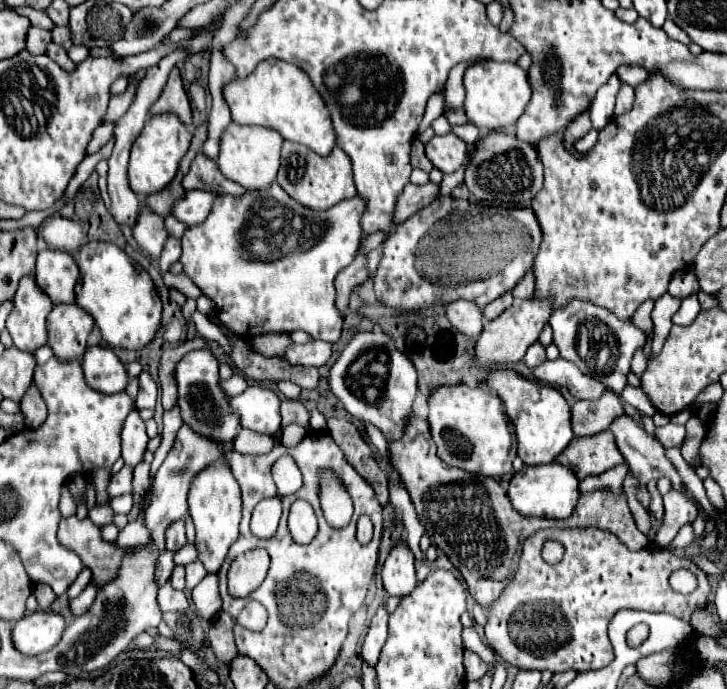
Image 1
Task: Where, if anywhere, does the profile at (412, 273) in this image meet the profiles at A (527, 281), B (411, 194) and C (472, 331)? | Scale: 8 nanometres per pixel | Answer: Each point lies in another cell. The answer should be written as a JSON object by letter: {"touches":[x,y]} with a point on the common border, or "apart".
{"A":{"touches":[520,280]},"B":{"touches":[418,210]},"C":{"touches":[465,300]}}

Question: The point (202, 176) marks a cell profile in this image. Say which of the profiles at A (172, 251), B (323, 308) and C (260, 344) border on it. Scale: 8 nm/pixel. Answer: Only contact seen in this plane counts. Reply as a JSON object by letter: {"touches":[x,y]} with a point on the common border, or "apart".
{"A":"apart","B":{"touches":[232,194]},"C":"apart"}

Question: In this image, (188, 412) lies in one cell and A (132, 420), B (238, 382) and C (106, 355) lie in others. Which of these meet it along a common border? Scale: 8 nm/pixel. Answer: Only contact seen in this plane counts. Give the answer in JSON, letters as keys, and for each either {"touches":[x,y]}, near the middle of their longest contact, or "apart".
{"A":"apart","B":{"touches":[223,389]},"C":"apart"}

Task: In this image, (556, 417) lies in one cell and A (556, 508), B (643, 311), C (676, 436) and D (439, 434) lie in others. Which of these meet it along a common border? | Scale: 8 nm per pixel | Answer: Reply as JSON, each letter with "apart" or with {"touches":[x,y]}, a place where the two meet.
{"A":{"touches":[540,464]},"B":"apart","C":"apart","D":{"touches":[498,398]}}

